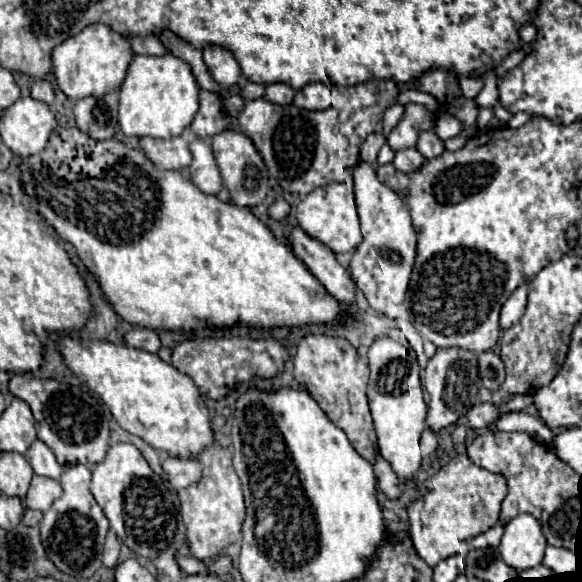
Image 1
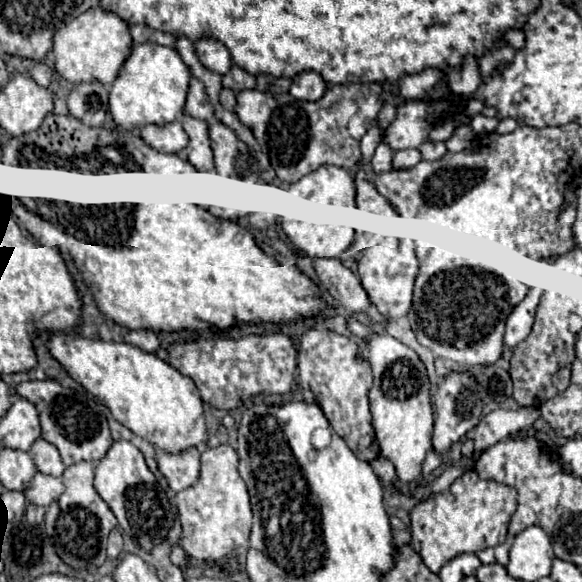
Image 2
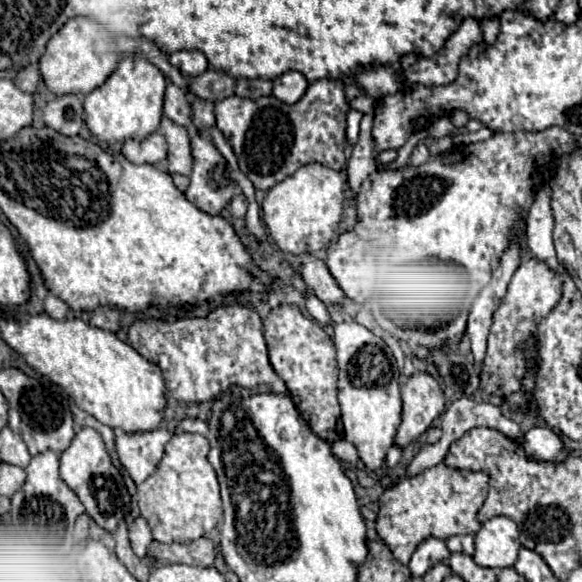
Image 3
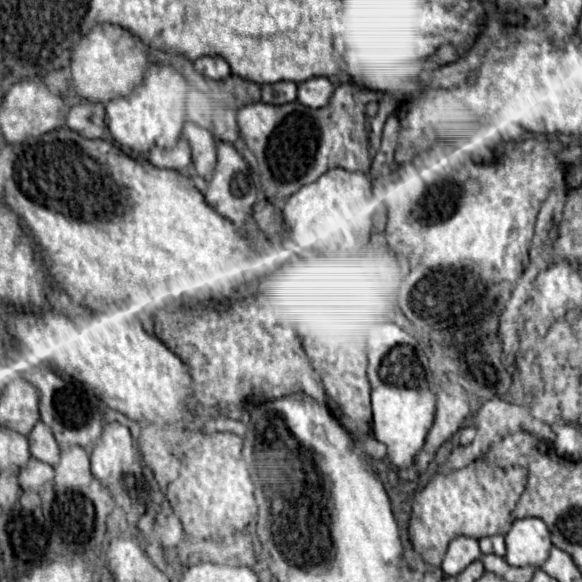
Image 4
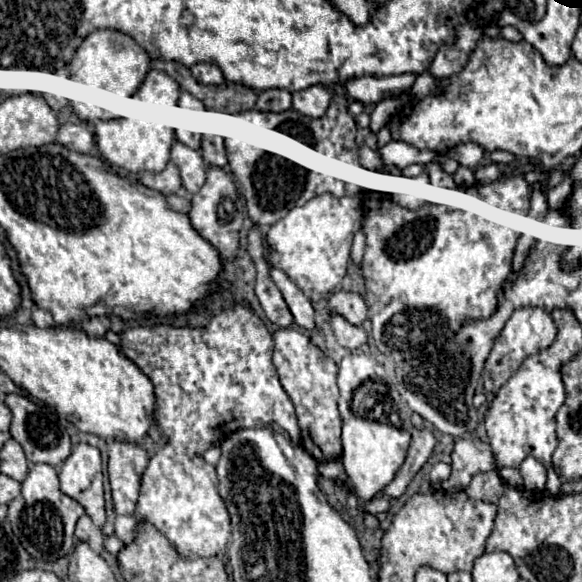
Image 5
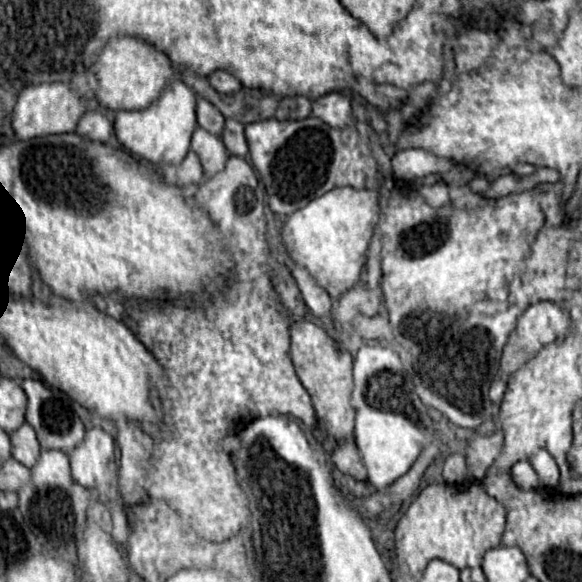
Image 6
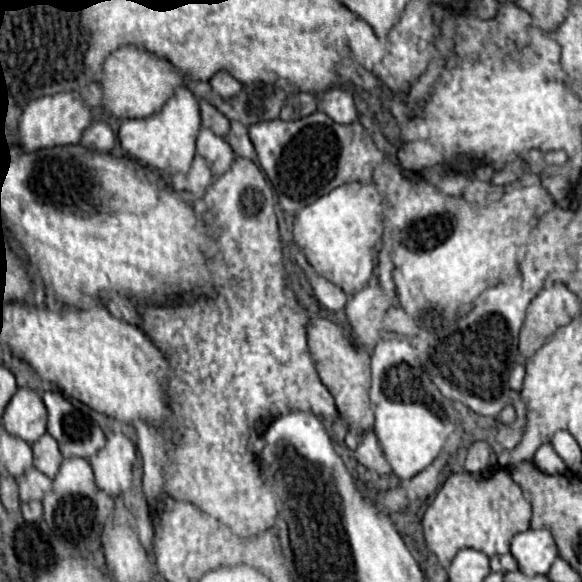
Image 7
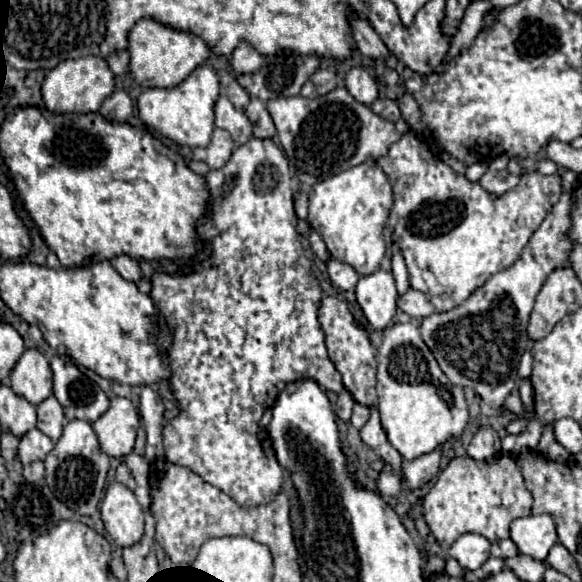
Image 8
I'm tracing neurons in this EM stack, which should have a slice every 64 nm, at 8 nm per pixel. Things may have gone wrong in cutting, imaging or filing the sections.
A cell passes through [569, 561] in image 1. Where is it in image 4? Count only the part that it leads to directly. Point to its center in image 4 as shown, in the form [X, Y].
[561, 566]

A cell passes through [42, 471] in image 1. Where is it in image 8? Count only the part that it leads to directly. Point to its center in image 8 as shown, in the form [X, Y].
[51, 419]

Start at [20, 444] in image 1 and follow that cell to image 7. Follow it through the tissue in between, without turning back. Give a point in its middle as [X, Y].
[26, 416]

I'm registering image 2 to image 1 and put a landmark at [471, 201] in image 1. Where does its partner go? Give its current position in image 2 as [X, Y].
[467, 197]

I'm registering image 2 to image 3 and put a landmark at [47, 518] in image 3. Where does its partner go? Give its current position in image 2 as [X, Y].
[81, 525]

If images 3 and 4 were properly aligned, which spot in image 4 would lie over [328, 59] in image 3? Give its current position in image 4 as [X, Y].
[351, 65]

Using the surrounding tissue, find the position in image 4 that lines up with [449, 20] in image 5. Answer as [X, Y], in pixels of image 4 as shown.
[453, 6]

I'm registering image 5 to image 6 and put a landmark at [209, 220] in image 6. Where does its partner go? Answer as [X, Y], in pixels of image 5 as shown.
[190, 231]

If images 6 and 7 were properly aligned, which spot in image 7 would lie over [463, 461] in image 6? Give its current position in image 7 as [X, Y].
[486, 448]

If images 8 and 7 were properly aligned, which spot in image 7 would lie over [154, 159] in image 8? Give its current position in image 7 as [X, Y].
[137, 190]

